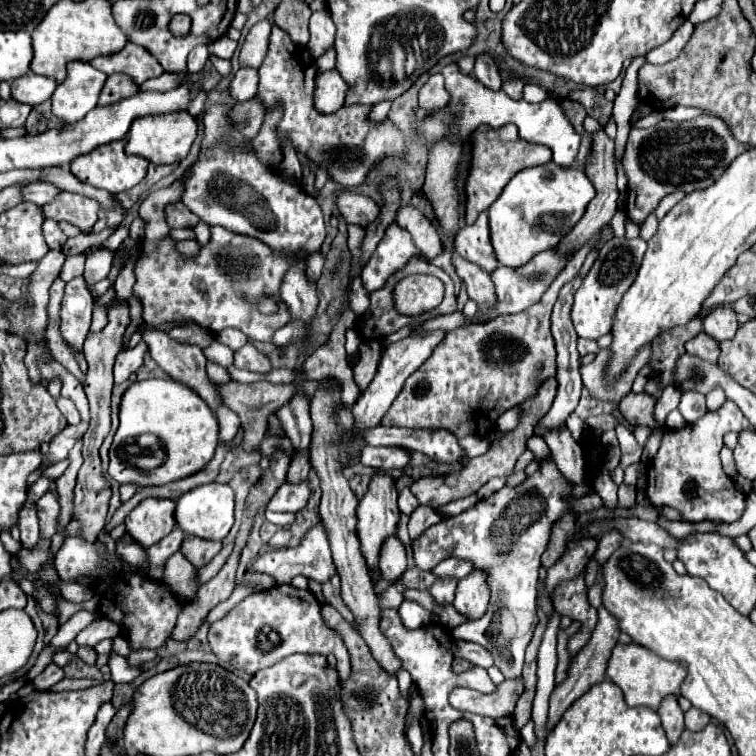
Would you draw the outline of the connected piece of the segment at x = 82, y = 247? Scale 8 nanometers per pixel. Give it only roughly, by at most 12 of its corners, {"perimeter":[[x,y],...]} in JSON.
{"perimeter":[[115,228],[96,234],[80,233],[62,248],[66,256],[83,254],[105,241]]}

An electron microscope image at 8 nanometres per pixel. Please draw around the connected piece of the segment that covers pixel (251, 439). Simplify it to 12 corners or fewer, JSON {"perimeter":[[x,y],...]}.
{"perimeter":[[319,381],[223,385],[243,425],[243,449],[259,449],[269,415],[295,393],[313,399]]}

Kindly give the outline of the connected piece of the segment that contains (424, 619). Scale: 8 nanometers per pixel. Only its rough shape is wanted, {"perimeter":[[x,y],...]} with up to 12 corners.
{"perimeter":[[403,601],[399,617],[411,629],[429,623],[429,611]]}

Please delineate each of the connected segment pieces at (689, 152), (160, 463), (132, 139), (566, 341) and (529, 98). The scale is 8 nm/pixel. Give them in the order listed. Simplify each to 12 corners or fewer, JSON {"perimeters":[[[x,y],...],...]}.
{"perimeters":[[[723,121],[631,129],[627,217],[709,187],[747,145]],[[173,379],[119,405],[109,479],[137,489],[211,461],[217,419]],[[187,111],[139,117],[125,145],[155,165],[183,161],[197,139]],[[581,277],[563,285],[551,315],[557,345],[557,397],[541,419],[561,429],[575,411],[581,383],[573,293]],[[527,83],[523,89],[523,99],[539,103],[547,93],[536,84]]]}

